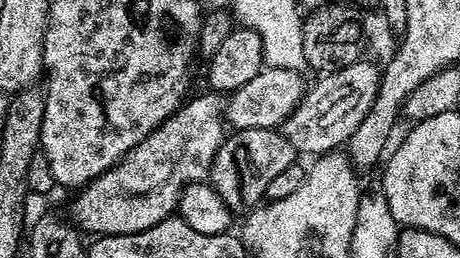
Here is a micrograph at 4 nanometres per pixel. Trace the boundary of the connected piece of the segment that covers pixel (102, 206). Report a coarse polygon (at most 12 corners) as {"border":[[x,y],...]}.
{"border":[[219,92],[185,99],[75,193],[99,238],[150,230],[209,179]]}

